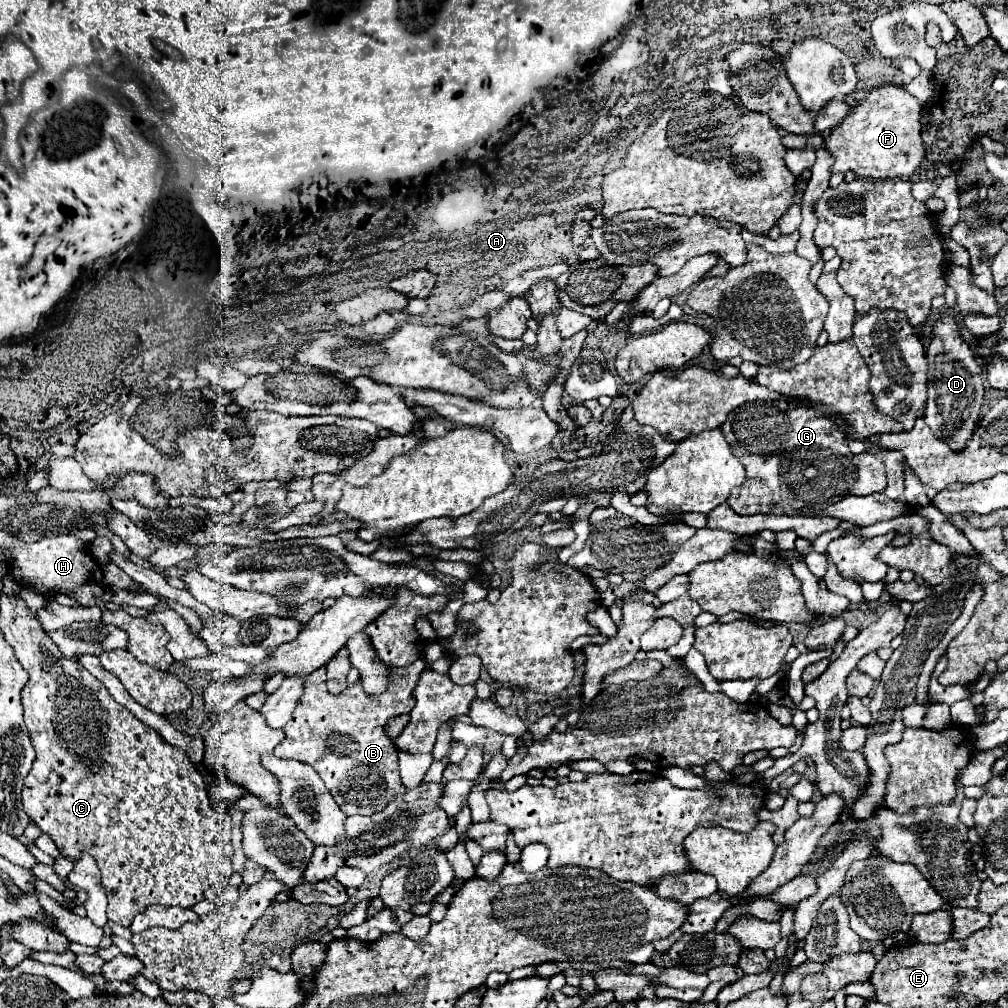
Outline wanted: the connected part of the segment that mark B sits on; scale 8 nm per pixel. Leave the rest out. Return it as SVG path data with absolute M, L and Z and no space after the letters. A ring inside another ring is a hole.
M416 660L404 668L390 668L392 684L386 694L376 698L366 696L360 682L348 686L338 696L332 696L326 690L324 668L318 668L306 678L304 692L286 724L286 738L274 748L274 754L278 758L294 758L310 764L326 782L326 788L346 816L384 810L396 796L406 792L398 772L398 752L394 742L386 736L384 724L414 708L416 700L412 692L424 668L424 660Z

